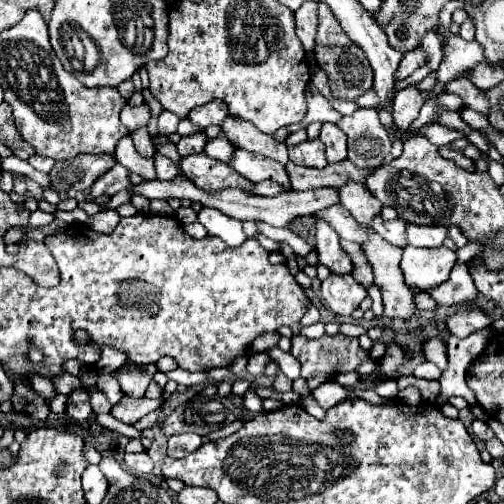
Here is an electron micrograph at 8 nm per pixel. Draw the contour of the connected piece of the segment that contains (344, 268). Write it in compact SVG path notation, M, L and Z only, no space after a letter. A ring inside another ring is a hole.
M317 219L317 243L315 245L317 245L319 263L327 265L337 275L351 273L351 267L353 267L351 257L343 251L337 231L329 223L325 223L325 219Z

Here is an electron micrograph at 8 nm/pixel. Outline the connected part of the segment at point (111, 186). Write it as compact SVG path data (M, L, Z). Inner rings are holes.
M115 163L115 167L111 171L107 171L105 175L101 175L97 179L97 183L91 187L91 195L99 197L99 195L115 195L119 191L127 191L127 187L131 187L131 179L129 179L131 171L127 171L127 167L123 167L121 163Z

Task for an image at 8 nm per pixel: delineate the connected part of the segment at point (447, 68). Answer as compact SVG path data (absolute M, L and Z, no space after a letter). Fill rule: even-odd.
M449 29L441 33L443 37L443 61L435 71L437 83L429 91L423 91L423 101L429 101L433 95L441 95L453 79L463 75L463 71L471 71L479 63L487 63L483 55L483 47L475 41L465 41L461 35L453 35Z

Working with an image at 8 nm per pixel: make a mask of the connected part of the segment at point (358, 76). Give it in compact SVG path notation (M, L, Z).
M319 3L317 15L319 15L317 33L323 33L323 37L317 41L317 63L329 75L329 79L333 79L331 81L333 97L355 101L359 95L369 91L373 85L371 65L369 65L363 49L359 49L359 45L355 45L355 43L351 43L351 39L347 39L345 31L339 27L339 21L333 17L327 3Z

